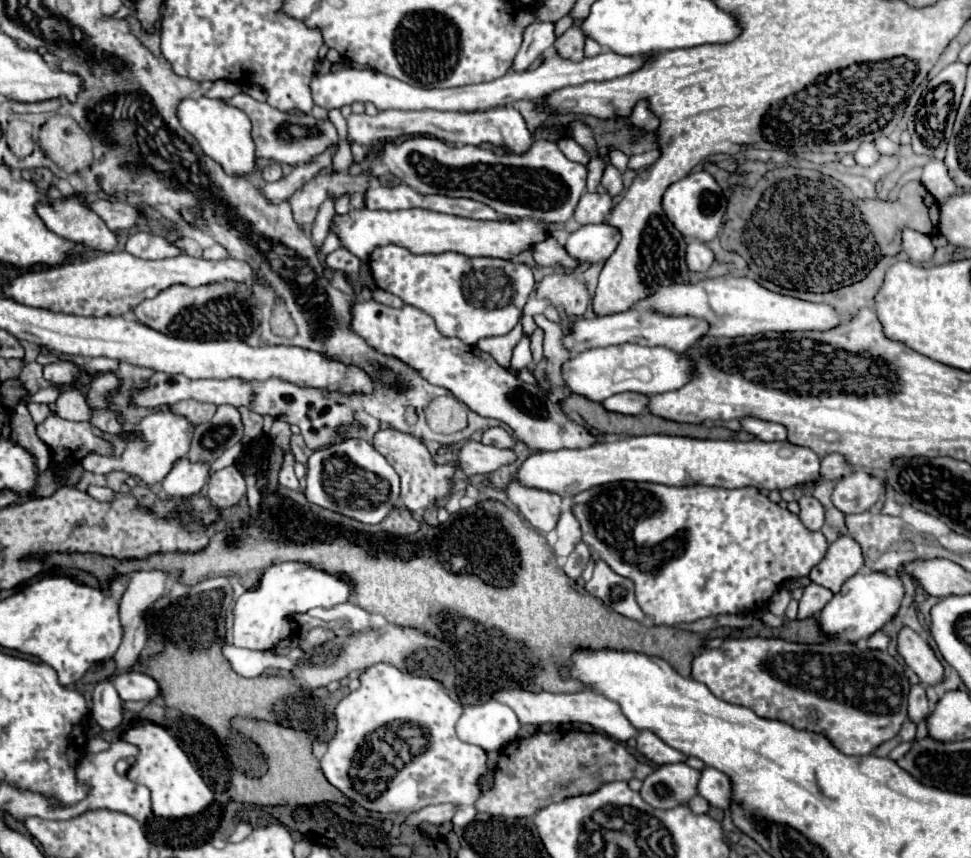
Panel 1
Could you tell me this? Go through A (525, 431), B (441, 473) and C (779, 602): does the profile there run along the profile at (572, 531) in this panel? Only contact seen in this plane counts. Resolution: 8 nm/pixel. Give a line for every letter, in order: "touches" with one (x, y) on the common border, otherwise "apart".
A: apart
B: apart
C: apart

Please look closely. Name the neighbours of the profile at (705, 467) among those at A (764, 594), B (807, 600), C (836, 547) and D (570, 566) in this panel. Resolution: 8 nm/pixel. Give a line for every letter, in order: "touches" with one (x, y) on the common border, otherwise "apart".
A: touches (667, 485)
B: apart
C: apart
D: apart

